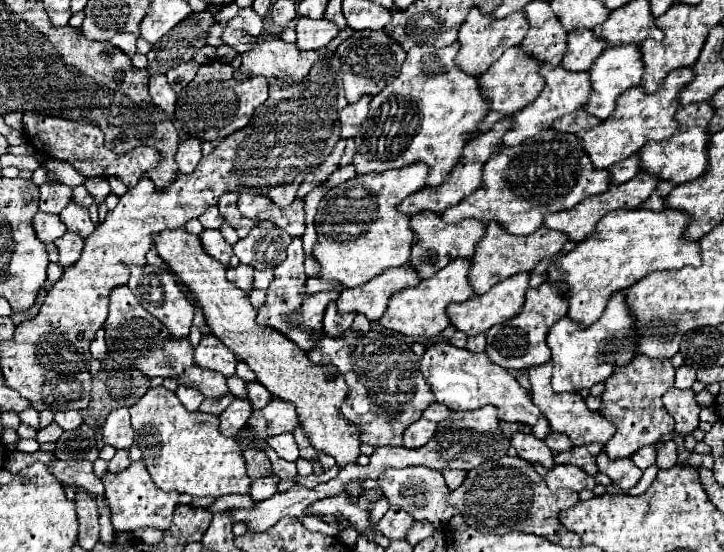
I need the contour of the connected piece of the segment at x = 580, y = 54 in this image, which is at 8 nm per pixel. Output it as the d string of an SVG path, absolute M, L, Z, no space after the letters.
M577 29L569 33L567 41L569 45L567 45L567 53L561 65L569 71L589 71L593 61L607 47L605 41L597 41L597 37L593 37L591 29Z

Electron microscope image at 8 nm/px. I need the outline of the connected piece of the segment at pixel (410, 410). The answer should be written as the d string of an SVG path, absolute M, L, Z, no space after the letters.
M325 331L313 335L313 347L309 359L313 363L333 363L345 377L349 393L341 405L341 413L347 421L355 423L361 433L361 441L373 447L403 445L403 431L407 425L421 417L421 411L429 407L435 397L419 373L419 357L409 345L401 343L395 335L381 331L345 331L339 339L329 337Z

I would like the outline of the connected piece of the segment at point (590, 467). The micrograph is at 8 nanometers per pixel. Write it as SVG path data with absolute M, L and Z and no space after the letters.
M591 443L591 445L573 447L571 451L557 453L557 455L555 455L555 463L571 463L571 465L581 467L585 473L595 475L595 473L597 473L595 457L597 457L597 453L599 453L601 449L603 449L601 443Z

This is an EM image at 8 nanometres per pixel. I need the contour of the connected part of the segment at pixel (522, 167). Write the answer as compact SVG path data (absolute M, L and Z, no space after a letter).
M545 129L521 145L497 151L485 163L483 185L477 193L449 207L441 217L447 223L457 223L469 217L479 221L499 221L513 235L529 235L543 225L547 213L571 209L591 195L605 193L609 187L609 169L593 169L577 135Z

